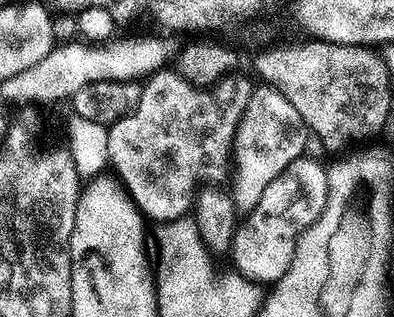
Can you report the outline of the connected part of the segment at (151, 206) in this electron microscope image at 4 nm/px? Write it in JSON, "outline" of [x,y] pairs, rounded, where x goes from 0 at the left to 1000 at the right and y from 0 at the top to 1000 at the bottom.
{"outline":[[[409,218],[373,240],[345,341],[274,404],[282,536],[322,593],[358,678],[419,710],[470,688],[490,662],[513,577],[508,562],[525,539],[553,536],[558,511],[581,498],[584,442],[642,284],[645,262],[617,249],[609,230],[558,252],[561,315],[536,284],[477,262],[437,218]]]}

